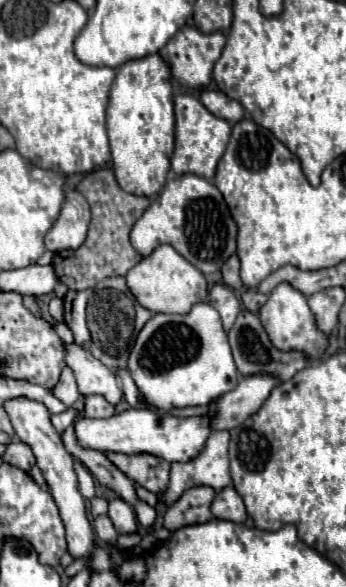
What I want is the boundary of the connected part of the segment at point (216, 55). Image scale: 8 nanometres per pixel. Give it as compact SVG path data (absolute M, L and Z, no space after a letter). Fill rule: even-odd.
M184 25L162 49L160 49L160 57L168 63L172 77L184 85L184 87L206 87L212 79L212 69L214 63L220 59L220 53L226 45L226 37L222 33L210 33L204 35L200 33L196 27L192 25Z

